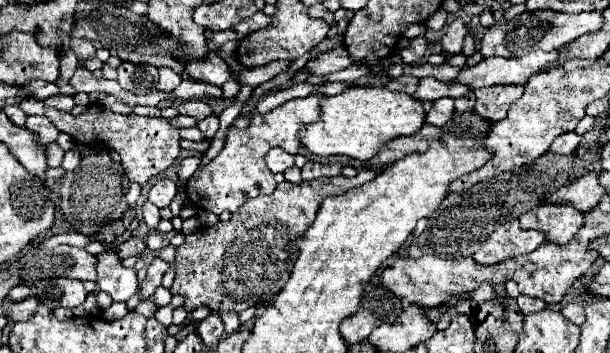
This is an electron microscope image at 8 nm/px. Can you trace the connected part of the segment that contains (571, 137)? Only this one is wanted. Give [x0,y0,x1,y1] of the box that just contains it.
[550,133,580,155]

